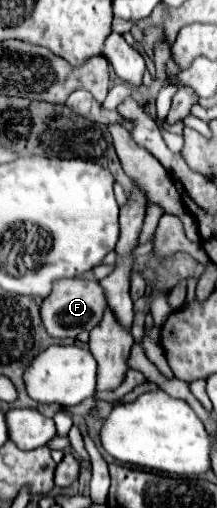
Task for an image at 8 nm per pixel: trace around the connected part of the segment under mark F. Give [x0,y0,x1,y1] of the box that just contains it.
[41,278,107,338]

